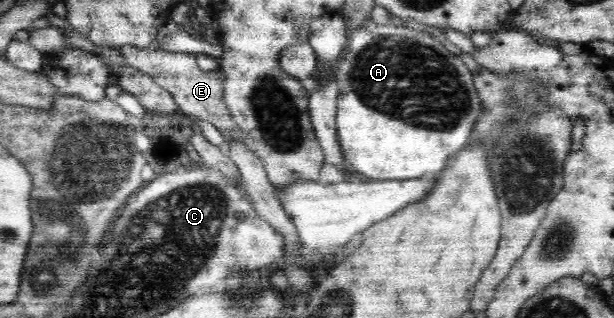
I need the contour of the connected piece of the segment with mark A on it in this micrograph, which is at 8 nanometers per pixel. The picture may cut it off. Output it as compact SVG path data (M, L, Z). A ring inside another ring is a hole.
M368 20L362 27L354 30L348 40L349 51L343 56L344 63L336 73L336 82L338 85L337 100L337 117L335 117L335 126L337 126L338 139L341 145L341 152L345 158L345 164L355 172L358 179L361 180L408 180L421 178L428 175L438 175L447 165L447 160L468 143L475 121L483 115L483 104L481 98L475 90L473 84L472 71L463 63L460 55L453 55L445 49L445 43L440 42L437 38L432 37L425 31L417 29L408 29L407 27L395 25L376 25L375 22Z

